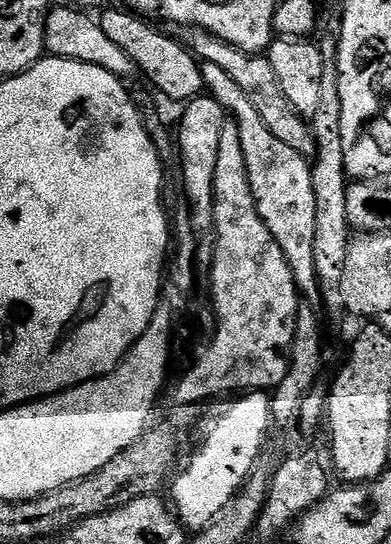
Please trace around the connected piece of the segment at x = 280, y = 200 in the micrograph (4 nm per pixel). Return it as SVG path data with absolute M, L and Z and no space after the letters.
M206 60L201 63L200 70L207 95L213 96L224 107L225 113L236 121L238 142L242 146L242 158L256 209L290 266L297 293L307 303L319 305L322 297L314 270L314 229L318 210L314 206L314 178L309 157L298 154L298 150L286 146L286 142L281 142L270 131L270 126L262 122L262 114L258 114L258 106L246 98L242 86L238 86L222 66L214 66L214 62Z

